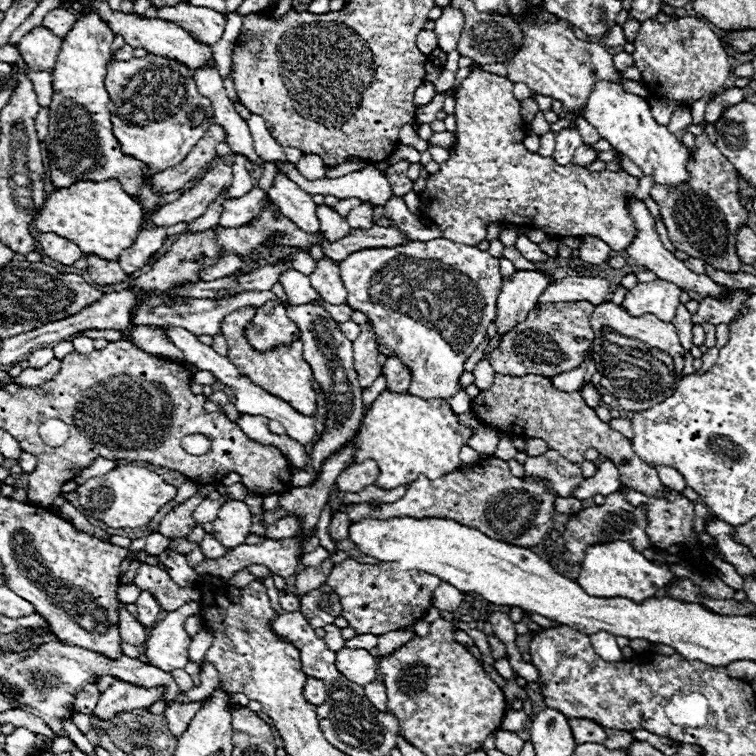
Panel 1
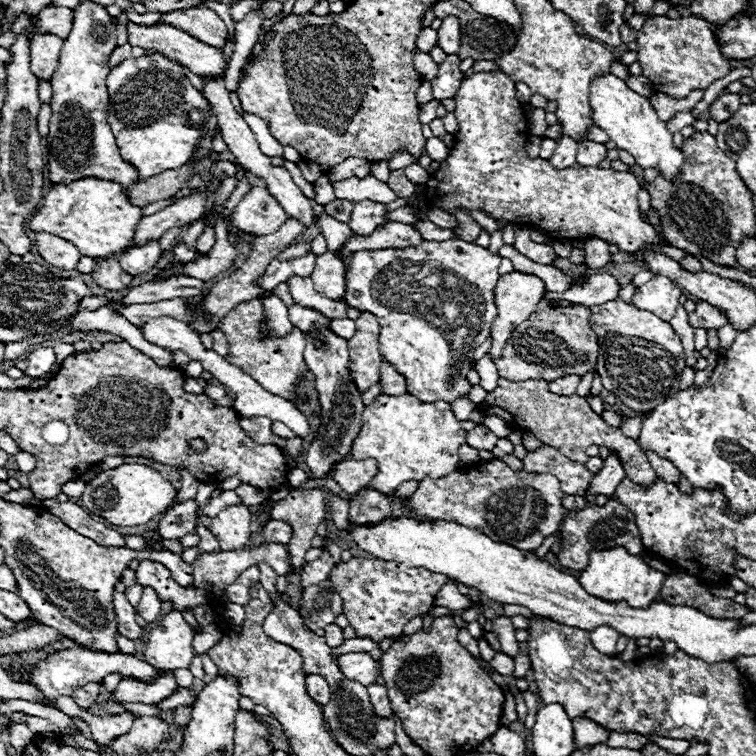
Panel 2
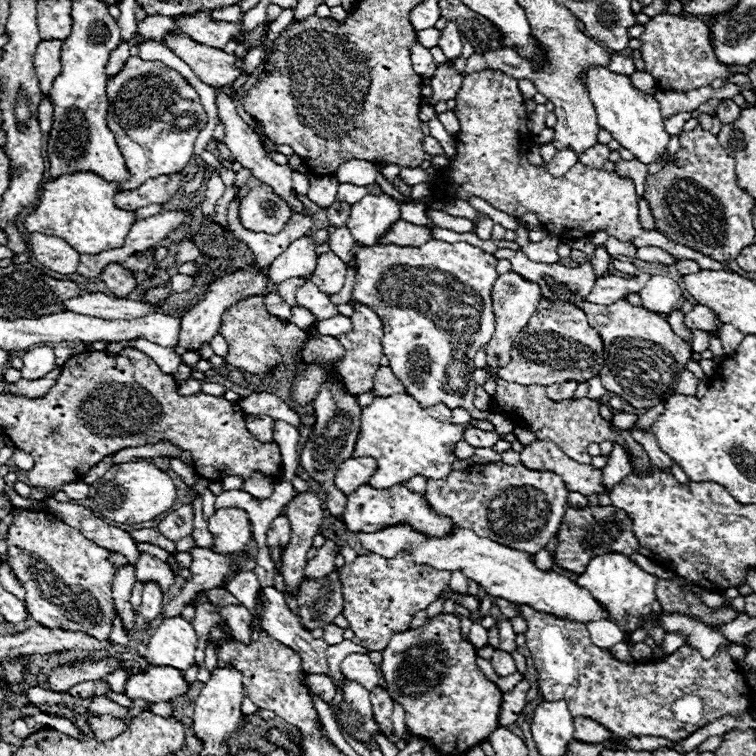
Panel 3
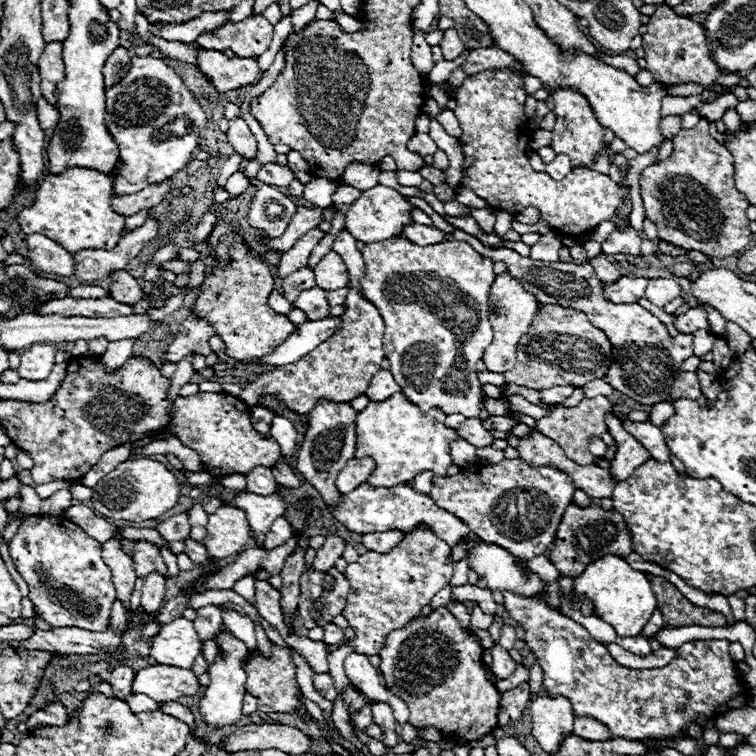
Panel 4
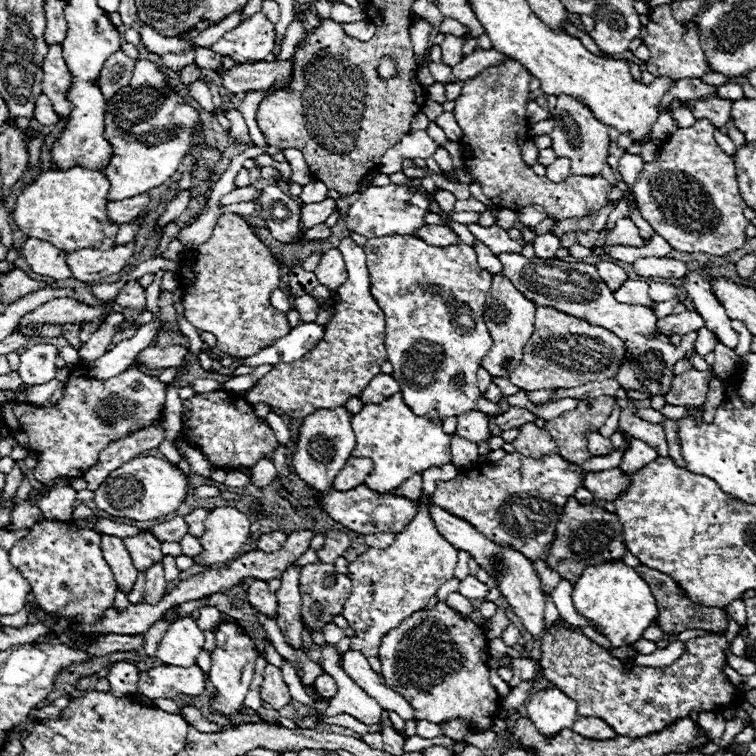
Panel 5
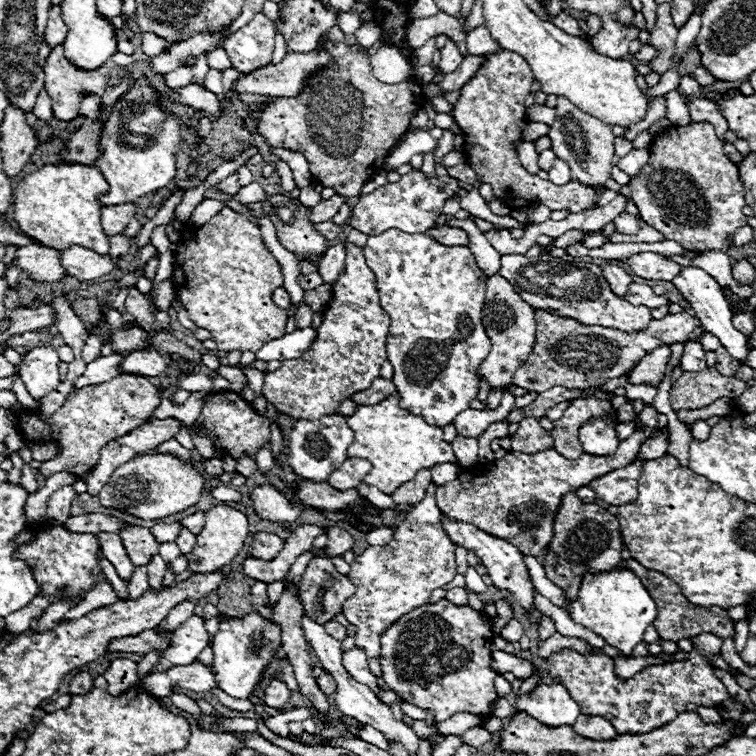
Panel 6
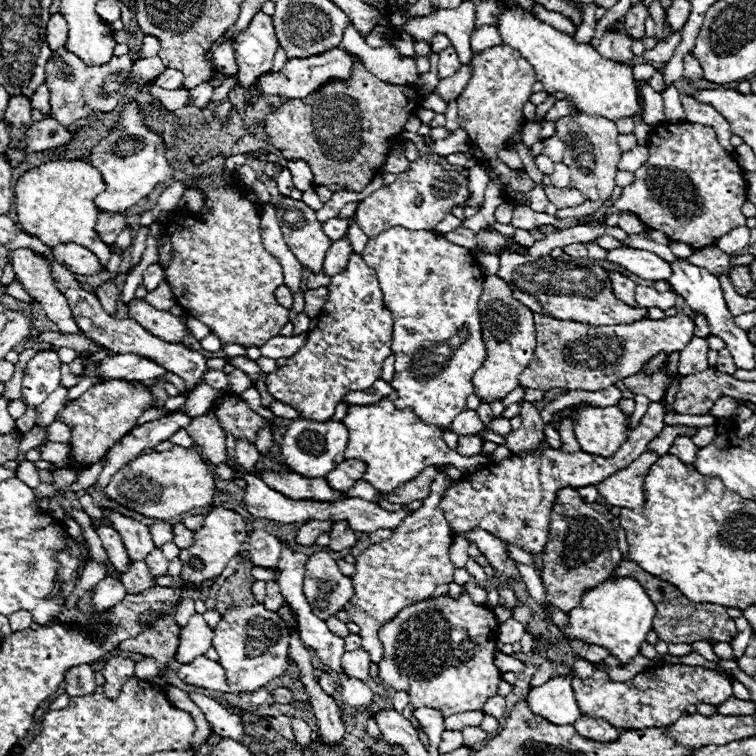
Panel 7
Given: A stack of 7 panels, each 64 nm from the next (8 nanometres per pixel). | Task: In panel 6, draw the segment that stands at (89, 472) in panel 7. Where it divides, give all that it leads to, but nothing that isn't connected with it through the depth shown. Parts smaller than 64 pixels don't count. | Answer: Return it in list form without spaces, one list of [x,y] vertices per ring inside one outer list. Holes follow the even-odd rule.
[[[64,486],[60,490],[56,490],[48,502],[46,502],[46,518],[50,522],[58,522],[64,524],[72,514],[70,514],[70,506],[72,500],[76,500],[76,492],[73,486]]]

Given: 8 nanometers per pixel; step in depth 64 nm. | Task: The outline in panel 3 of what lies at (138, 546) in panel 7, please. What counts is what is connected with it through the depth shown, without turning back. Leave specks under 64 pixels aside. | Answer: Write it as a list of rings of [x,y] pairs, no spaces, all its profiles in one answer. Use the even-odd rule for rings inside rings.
[[[142,552],[140,558],[138,558],[136,578],[140,582],[144,582],[144,584],[146,582],[158,582],[158,586],[160,586],[162,592],[168,592],[174,586],[174,574],[168,568],[168,564],[162,562],[162,560],[158,560],[156,556],[152,556],[148,552]]]

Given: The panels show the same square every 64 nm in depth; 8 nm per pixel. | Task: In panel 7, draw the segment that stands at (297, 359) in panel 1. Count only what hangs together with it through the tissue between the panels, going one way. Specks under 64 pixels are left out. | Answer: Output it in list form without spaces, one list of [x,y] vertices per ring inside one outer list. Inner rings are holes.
[[[208,178],[196,180],[196,182],[192,182],[192,184],[188,184],[188,186],[196,186],[196,188],[200,188],[200,190],[206,194],[206,204],[204,204],[204,206],[206,206],[206,208],[212,208],[212,212],[206,216],[206,220],[200,220],[200,218],[196,218],[196,216],[188,216],[186,212],[182,212],[182,214],[176,212],[176,214],[174,214],[172,222],[168,224],[168,226],[172,226],[174,230],[166,230],[166,234],[168,234],[168,238],[170,238],[170,242],[172,242],[172,262],[170,262],[170,266],[166,268],[166,278],[164,278],[164,280],[170,284],[176,304],[182,306],[182,310],[184,310],[188,316],[192,316],[192,318],[200,320],[202,324],[206,324],[206,326],[210,328],[210,332],[220,338],[222,346],[226,346],[226,344],[240,344],[240,346],[244,346],[244,348],[250,348],[250,346],[258,346],[258,348],[260,348],[260,346],[264,346],[270,338],[274,338],[274,336],[280,334],[282,326],[290,320],[290,310],[286,310],[284,306],[280,306],[280,304],[276,302],[276,298],[274,298],[276,288],[284,284],[284,272],[282,272],[282,266],[280,266],[278,258],[272,256],[272,254],[264,248],[264,244],[262,244],[258,208],[254,206],[254,202],[250,202],[250,200],[244,198],[242,186],[240,186],[238,182],[232,182],[232,180],[228,180],[222,188],[216,188]]]

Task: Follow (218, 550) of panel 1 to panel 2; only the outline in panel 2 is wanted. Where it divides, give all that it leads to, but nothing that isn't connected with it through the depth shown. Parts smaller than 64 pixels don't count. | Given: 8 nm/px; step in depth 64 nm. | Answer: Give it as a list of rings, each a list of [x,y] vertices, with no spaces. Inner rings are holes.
[[[196,526],[196,532],[200,534],[200,544],[198,544],[198,548],[200,548],[202,552],[208,552],[208,554],[220,552],[220,550],[218,550],[218,540],[214,538],[214,534],[212,534],[208,528]]]

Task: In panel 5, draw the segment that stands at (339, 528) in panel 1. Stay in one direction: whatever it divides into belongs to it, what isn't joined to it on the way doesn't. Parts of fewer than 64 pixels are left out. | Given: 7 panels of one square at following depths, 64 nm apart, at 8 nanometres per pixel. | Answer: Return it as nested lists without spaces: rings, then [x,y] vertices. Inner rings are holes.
[[[338,406],[334,410],[316,410],[314,414],[306,416],[300,426],[298,442],[292,454],[292,466],[294,472],[318,492],[328,492],[332,488],[334,476],[342,470],[346,460],[352,456],[356,438],[350,426],[350,418],[352,412],[348,412],[344,406]]]

